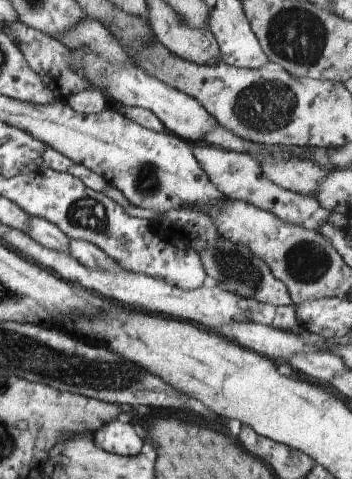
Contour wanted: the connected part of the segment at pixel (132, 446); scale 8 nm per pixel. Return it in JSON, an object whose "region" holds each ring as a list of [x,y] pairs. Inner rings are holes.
{"region":[[[119,419],[102,426],[93,433],[92,439],[103,451],[126,457],[140,454],[142,445],[145,445],[145,437],[140,430]]]}

